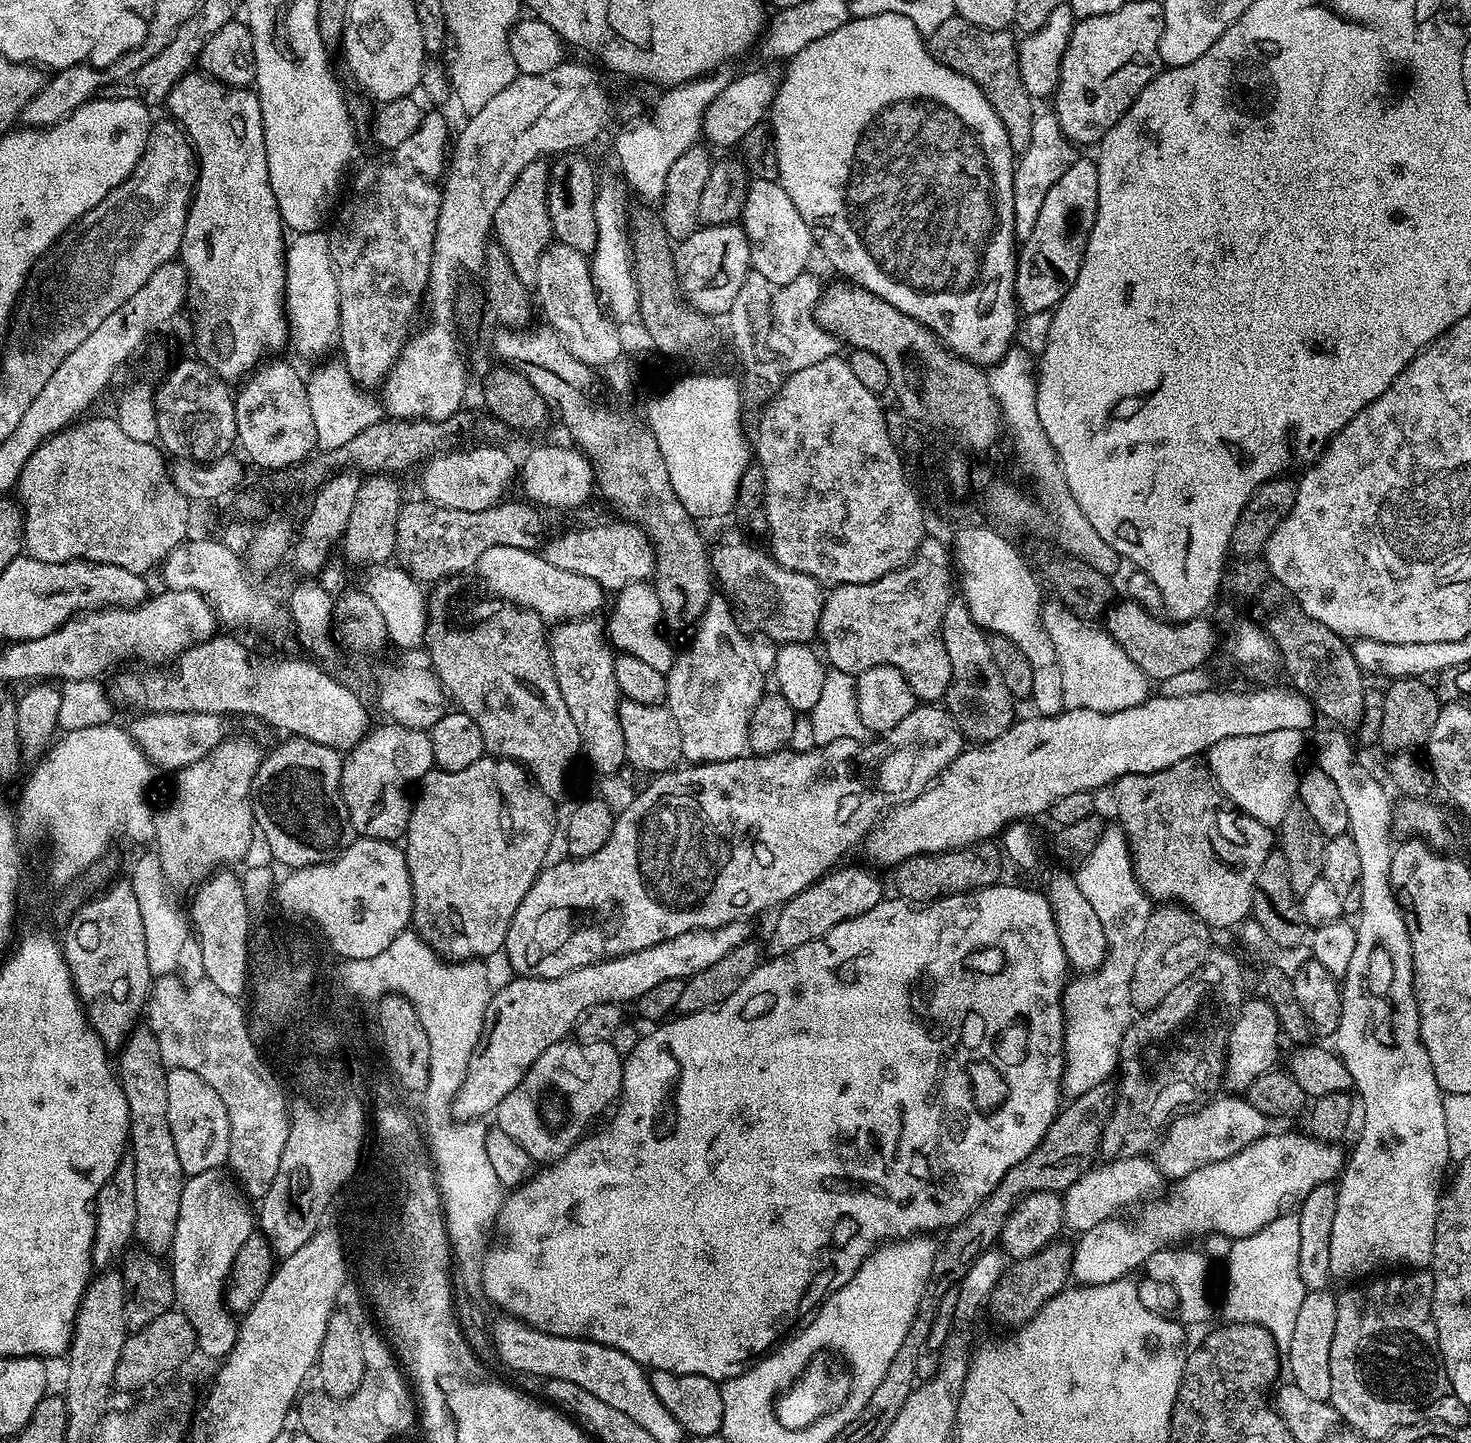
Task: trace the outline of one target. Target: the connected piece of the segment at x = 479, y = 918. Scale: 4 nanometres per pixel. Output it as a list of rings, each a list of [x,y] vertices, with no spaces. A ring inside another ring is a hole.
[[[484,755],[478,762],[474,762],[474,766],[466,766],[466,770],[454,770],[453,772],[442,772],[439,770],[433,770],[425,774],[424,779],[419,781],[418,789],[420,793],[415,793],[414,803],[412,805],[412,813],[410,814],[410,822],[408,823],[408,830],[402,837],[402,847],[404,849],[404,857],[406,858],[406,866],[408,867],[408,873],[410,874],[410,886],[412,887],[412,919],[410,921],[411,927],[420,935],[423,940],[431,946],[434,951],[439,952],[441,957],[447,958],[452,962],[459,962],[461,960],[470,960],[473,958],[488,958],[484,956],[492,956],[495,952],[499,953],[504,947],[504,938],[506,936],[506,930],[510,926],[510,922],[514,918],[514,910],[518,910],[518,906],[522,902],[522,898],[526,896],[526,890],[530,888],[532,883],[536,881],[536,876],[540,873],[540,869],[545,867],[546,861],[549,859],[548,851],[552,848],[552,835],[557,835],[558,824],[556,828],[556,808],[554,805],[553,797],[547,796],[538,785],[535,780],[532,779],[529,771],[524,765],[517,763],[514,760],[507,758],[501,758],[498,756]]]

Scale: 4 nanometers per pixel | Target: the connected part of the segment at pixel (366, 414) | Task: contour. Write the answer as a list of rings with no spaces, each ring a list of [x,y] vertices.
[[[323,361],[320,368],[306,380],[307,398],[313,415],[316,445],[319,451],[329,452],[344,446],[351,438],[361,433],[366,426],[376,423],[380,418],[377,410],[366,400],[367,396],[350,377],[343,361]]]

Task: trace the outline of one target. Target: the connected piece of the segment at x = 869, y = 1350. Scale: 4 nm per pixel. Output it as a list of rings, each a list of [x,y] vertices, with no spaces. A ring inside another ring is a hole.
[[[913,1234],[873,1247],[854,1275],[840,1285],[837,1292],[830,1293],[815,1311],[814,1315],[818,1317],[816,1328],[820,1330],[818,1344],[836,1344],[836,1348],[852,1360],[852,1375],[870,1372],[870,1378],[883,1378],[894,1354],[898,1354],[898,1346],[902,1346],[906,1330],[910,1330],[910,1322],[914,1322],[914,1314],[918,1314],[918,1302],[922,1302],[922,1294],[930,1278],[930,1266],[934,1266],[937,1241],[928,1236],[931,1235]]]

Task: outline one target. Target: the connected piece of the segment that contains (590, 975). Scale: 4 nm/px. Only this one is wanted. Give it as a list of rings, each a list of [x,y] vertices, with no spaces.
[[[735,920],[717,928],[699,928],[690,930],[686,934],[678,934],[674,938],[666,938],[666,942],[658,942],[658,946],[646,946],[646,950],[631,952],[625,956],[613,956],[610,960],[602,960],[598,964],[587,964],[573,972],[562,974],[558,978],[530,978],[516,976],[509,984],[497,987],[492,993],[490,1002],[486,1006],[486,1018],[482,1026],[482,1034],[470,1062],[466,1066],[466,1074],[462,1078],[460,1088],[450,1101],[450,1112],[457,1120],[480,1120],[484,1115],[495,1113],[497,1106],[522,1082],[522,1078],[538,1062],[540,1055],[550,1046],[559,1044],[575,1029],[580,1015],[599,1004],[627,1005],[642,998],[646,990],[653,989],[658,982],[666,979],[687,980],[698,974],[698,970],[706,970],[712,966],[722,954],[734,950],[743,940],[749,939],[750,926],[748,920]]]

